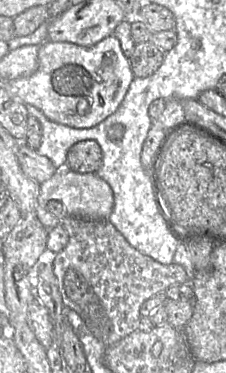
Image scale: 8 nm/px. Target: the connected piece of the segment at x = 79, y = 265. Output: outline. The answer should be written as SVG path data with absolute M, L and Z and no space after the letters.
M65 215L61 224L68 233L67 246L57 254L49 255L53 273L64 306L80 315L91 333L106 347L112 346L127 335L138 330L142 304L169 287L189 282L185 269L171 263L163 265L132 247L108 219L89 219Z

